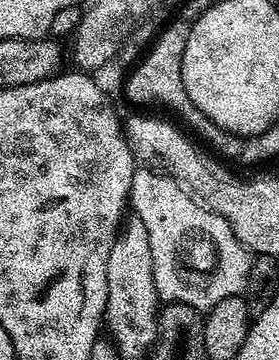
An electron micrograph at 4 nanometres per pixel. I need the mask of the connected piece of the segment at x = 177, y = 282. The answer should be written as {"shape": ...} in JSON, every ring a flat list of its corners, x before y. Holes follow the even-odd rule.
{"shape":[[135,169,128,206,133,217,144,220,144,228,148,228,148,245,152,248,152,276,156,292,163,303,179,302,185,306,190,305,196,312,205,312,211,306,220,304,220,300,239,297,245,291,252,261,251,252,236,238,225,219,207,208,200,208,187,193,180,190,176,180,153,169],[182,286,194,293,194,299,182,294]]}

